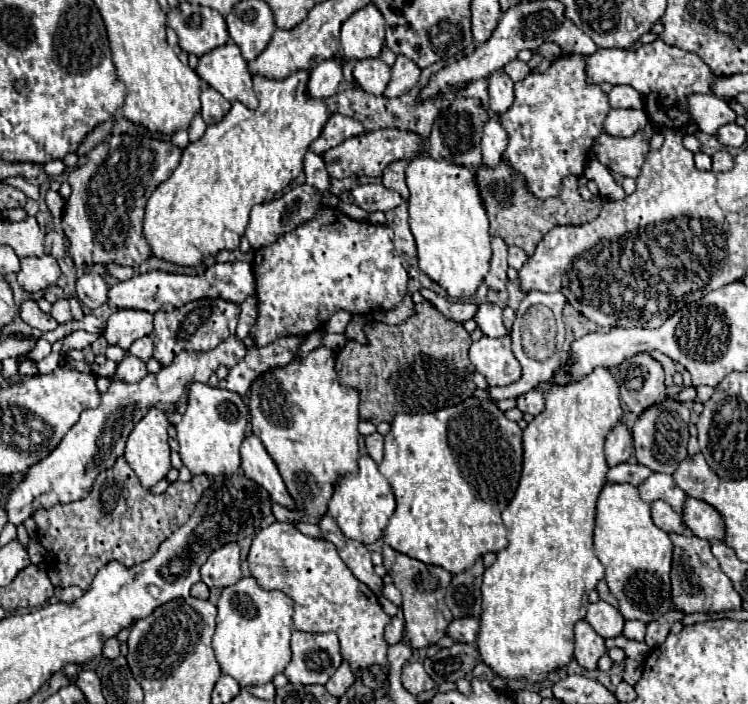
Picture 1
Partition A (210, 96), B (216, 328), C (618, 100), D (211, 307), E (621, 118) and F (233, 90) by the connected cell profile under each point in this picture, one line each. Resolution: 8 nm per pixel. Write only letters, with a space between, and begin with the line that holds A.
A
B D
C
E
F

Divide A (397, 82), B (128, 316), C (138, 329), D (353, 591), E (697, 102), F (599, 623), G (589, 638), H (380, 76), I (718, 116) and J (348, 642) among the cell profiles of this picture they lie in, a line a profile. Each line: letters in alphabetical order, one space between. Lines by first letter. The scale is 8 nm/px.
A
B C
D J
E I
F
G
H

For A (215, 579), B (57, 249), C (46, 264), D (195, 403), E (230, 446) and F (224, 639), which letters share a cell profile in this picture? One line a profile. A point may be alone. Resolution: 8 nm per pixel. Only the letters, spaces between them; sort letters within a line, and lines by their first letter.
A
B
C
D E
F

